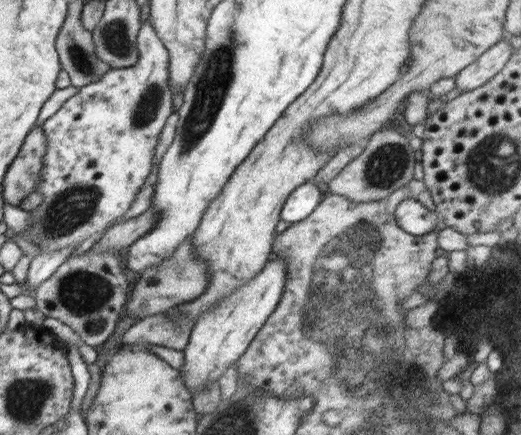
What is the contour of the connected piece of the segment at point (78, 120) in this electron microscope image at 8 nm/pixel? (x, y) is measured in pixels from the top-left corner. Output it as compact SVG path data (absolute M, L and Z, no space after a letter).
M150 19L141 24L136 41L138 60L134 66L122 67L119 71L109 71L105 73L99 81L94 81L93 83L89 83L89 85L80 87L79 91L61 105L61 109L59 109L59 111L57 111L51 118L47 119L42 125L44 136L47 138L47 151L42 159L43 167L40 171L40 179L42 180L36 185L36 192L42 194L43 201L38 207L30 212L28 225L25 229L27 232L24 236L29 243L41 246L41 254L59 252L59 250L63 250L63 248L69 248L69 245L76 245L76 243L81 244L83 241L91 239L93 235L103 233L103 229L106 229L106 227L111 225L113 221L120 221L122 217L126 216L126 212L129 211L130 207L134 204L136 195L138 195L139 190L144 186L146 177L149 177L149 174L151 173L155 147L160 133L164 128L165 122L167 122L167 118L169 118L174 111L172 102L173 93L170 90L168 82L170 55L167 55L167 49L163 46L162 41L157 38L157 33L150 24Z

